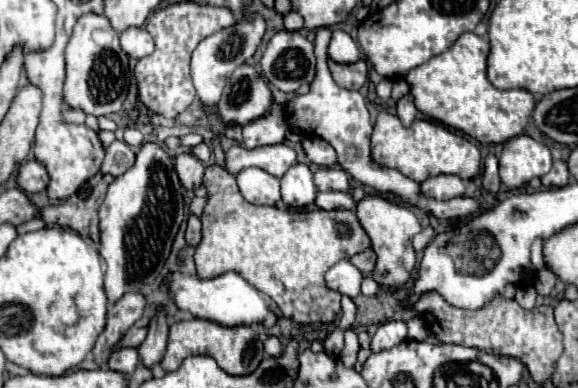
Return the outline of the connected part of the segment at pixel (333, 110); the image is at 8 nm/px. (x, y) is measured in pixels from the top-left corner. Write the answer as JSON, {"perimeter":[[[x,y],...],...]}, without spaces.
{"perimeter":[[[328,27],[316,30],[314,39],[314,53],[316,57],[316,77],[310,83],[310,91],[306,95],[296,95],[290,103],[286,103],[286,115],[290,127],[302,129],[306,135],[318,135],[320,139],[328,141],[336,153],[338,153],[338,163],[344,171],[348,171],[356,181],[372,187],[376,193],[392,193],[400,197],[404,203],[418,207],[424,213],[430,213],[438,219],[458,219],[466,217],[478,209],[482,209],[474,199],[470,197],[456,197],[448,201],[428,201],[428,197],[420,197],[420,183],[412,181],[410,177],[404,177],[400,171],[394,171],[390,167],[378,165],[372,161],[368,145],[370,145],[370,135],[372,135],[372,123],[370,123],[370,113],[366,109],[366,101],[358,91],[346,91],[340,89],[326,65],[328,59],[327,48],[332,31]]]}

